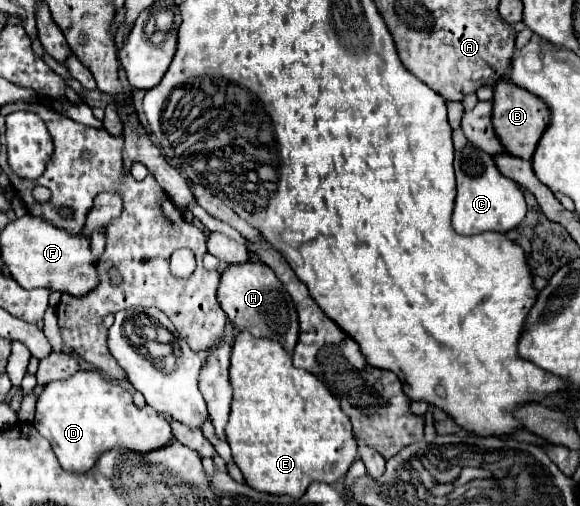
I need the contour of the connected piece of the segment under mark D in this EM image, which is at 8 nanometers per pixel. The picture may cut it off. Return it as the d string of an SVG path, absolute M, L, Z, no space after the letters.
M77 371L69 379L47 383L37 399L33 427L53 445L61 467L71 473L89 471L99 455L111 447L125 445L137 453L147 453L173 439L165 417L149 405L137 409L131 393L99 371Z

